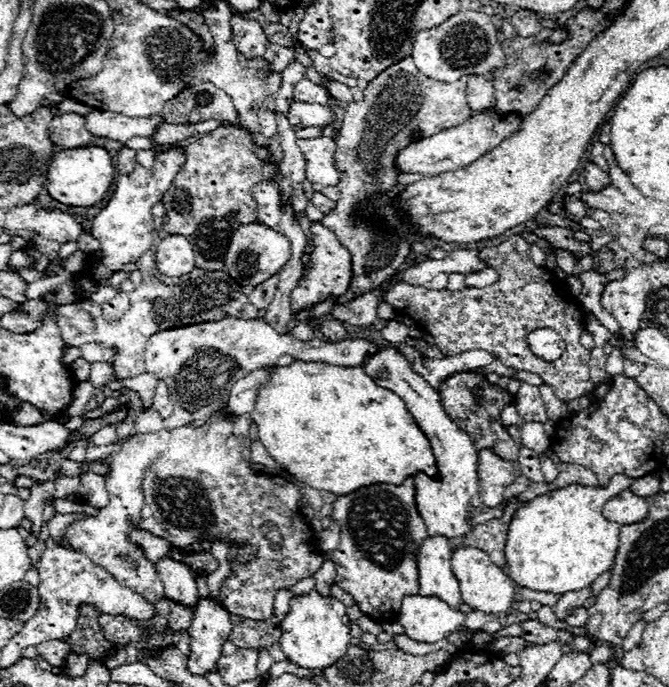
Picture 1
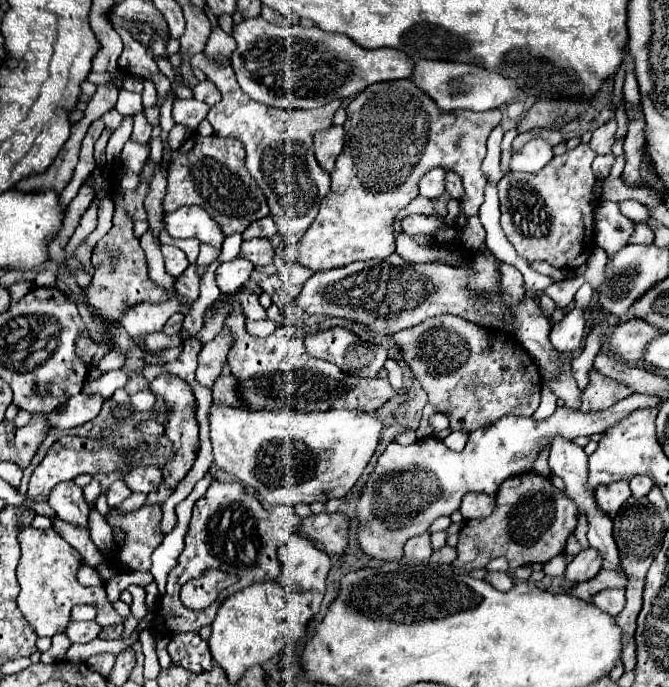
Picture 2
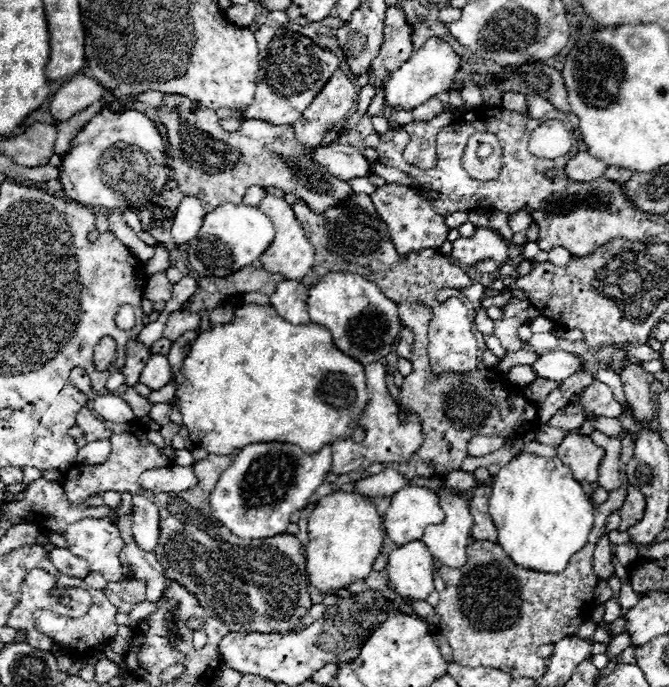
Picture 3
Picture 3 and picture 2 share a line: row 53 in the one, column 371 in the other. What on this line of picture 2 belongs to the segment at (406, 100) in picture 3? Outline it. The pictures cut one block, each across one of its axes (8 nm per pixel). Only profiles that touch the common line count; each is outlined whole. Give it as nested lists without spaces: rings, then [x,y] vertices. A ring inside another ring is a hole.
[[[218,404],[210,406],[210,440],[214,446],[214,462],[228,474],[236,476],[242,484],[254,488],[268,504],[294,506],[298,502],[312,504],[346,496],[346,492],[362,476],[370,456],[374,454],[380,430],[382,422],[378,422],[372,414],[358,410],[248,412]]]

